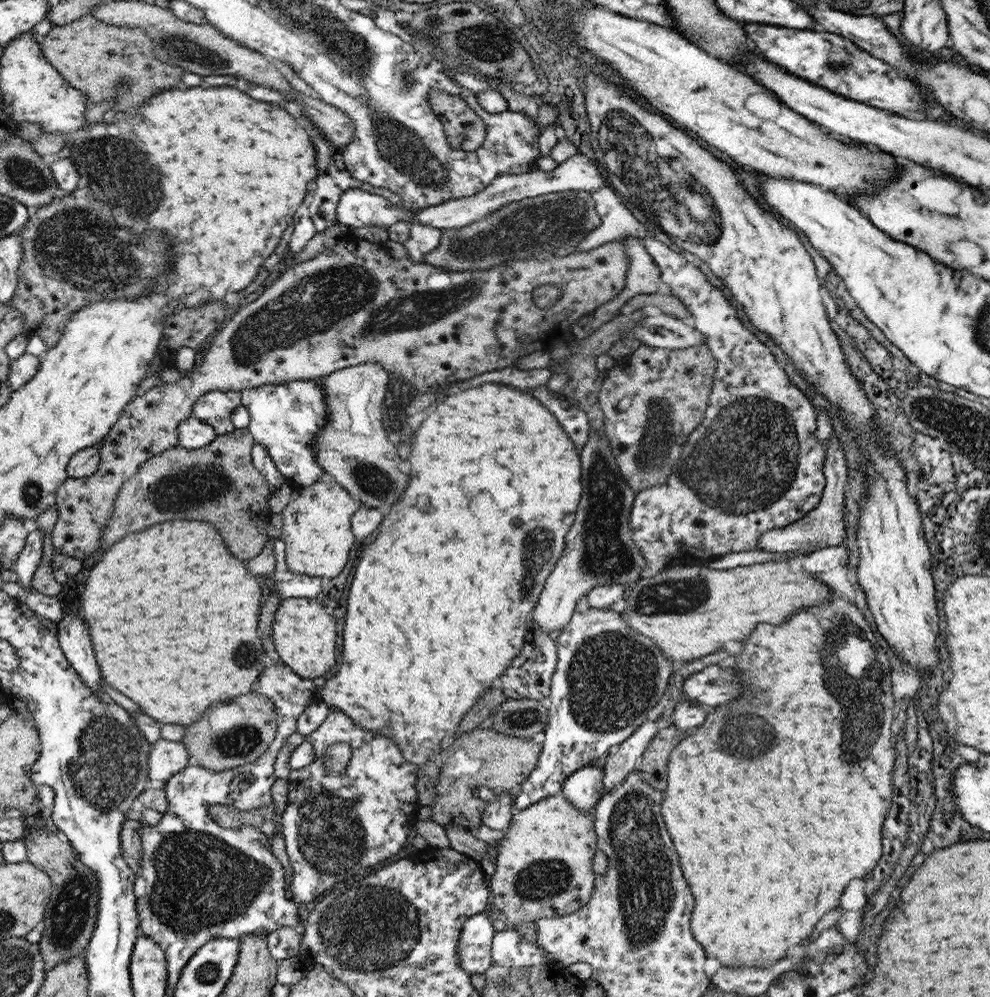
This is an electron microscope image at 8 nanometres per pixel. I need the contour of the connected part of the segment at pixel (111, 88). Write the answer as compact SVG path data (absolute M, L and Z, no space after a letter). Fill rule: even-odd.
M92 14L54 26L42 42L48 62L71 86L87 94L88 104L100 104L115 98L117 103L112 107L124 114L138 112L150 96L175 87L185 73L181 66L165 63L157 57L159 49L143 28L112 26Z

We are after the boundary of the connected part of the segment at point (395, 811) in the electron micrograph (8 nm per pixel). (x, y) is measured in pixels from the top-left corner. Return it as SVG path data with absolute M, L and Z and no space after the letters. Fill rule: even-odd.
M331 709L322 724L305 736L305 740L313 744L315 761L306 768L292 771L287 779L290 792L286 810L282 814L282 832L291 864L292 882L289 889L292 890L293 900L308 903L337 883L367 874L368 868L398 854L414 828L420 805L416 792L418 765L406 764L391 738L364 730L341 710ZM335 742L347 742L352 748L352 756L342 779L332 777L322 766L325 752Z

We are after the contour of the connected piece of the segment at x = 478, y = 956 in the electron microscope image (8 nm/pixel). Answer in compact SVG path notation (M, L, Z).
M486 913L472 916L464 923L457 959L461 967L471 975L483 974L492 964L490 947L495 935L492 923L493 917Z

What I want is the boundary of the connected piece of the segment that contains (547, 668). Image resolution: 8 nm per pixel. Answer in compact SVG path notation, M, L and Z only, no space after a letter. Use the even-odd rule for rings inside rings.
M533 626L524 635L525 642L520 654L495 684L504 691L506 698L516 700L531 698L547 701L551 691L551 678L557 665L557 644L552 640L552 636L542 626L538 626L538 629L534 629Z

